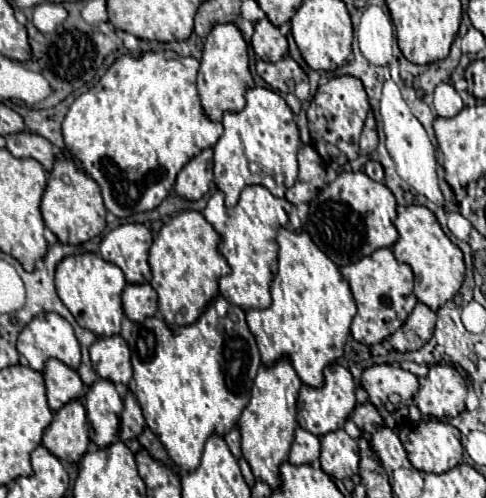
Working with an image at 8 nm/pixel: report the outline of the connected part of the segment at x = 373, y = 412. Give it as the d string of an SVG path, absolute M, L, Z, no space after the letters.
M371 402L357 404L355 412L351 412L351 420L357 424L357 428L365 434L371 434L383 426L383 420L377 412L377 408Z

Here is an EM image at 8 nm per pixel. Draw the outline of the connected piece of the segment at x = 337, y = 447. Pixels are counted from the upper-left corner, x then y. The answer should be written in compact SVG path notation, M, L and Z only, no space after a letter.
M335 430L321 436L321 468L333 478L349 478L359 468L357 442L345 432Z

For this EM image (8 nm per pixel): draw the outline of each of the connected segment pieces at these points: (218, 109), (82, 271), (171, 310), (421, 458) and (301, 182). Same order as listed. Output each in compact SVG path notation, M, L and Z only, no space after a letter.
M215 24L209 32L203 48L197 90L201 98L201 106L211 120L221 120L225 112L239 112L245 106L245 90L251 88L253 76L249 72L249 54L247 42L235 24Z
M95 252L65 256L55 270L55 286L59 298L75 316L77 324L95 332L97 336L113 336L121 332L121 290L125 284L127 282L123 272Z
M181 210L163 224L149 250L149 266L153 274L149 284L159 296L159 314L165 322L179 326L191 324L217 296L219 278L231 272L227 260L219 252L221 240L221 234L197 210Z
M435 418L429 420L421 420L421 422L413 422L407 424L403 428L399 428L399 438L403 442L403 448L407 450L409 462L423 472L447 472L451 468L455 468L457 464L461 464L463 458L463 446L461 446L461 432L445 422L439 422Z
M303 144L299 148L299 178L297 182L287 188L285 198L299 206L309 202L321 188L325 186L325 166L321 156L311 148L311 144Z

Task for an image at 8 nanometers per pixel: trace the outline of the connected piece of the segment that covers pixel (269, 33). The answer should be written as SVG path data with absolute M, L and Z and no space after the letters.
M267 18L255 24L251 46L253 46L253 52L265 62L277 62L287 54L287 38Z

